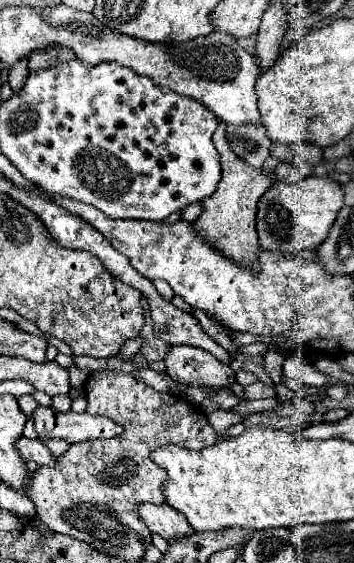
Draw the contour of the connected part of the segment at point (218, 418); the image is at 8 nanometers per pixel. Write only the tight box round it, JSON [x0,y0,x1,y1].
[207,410,246,438]

